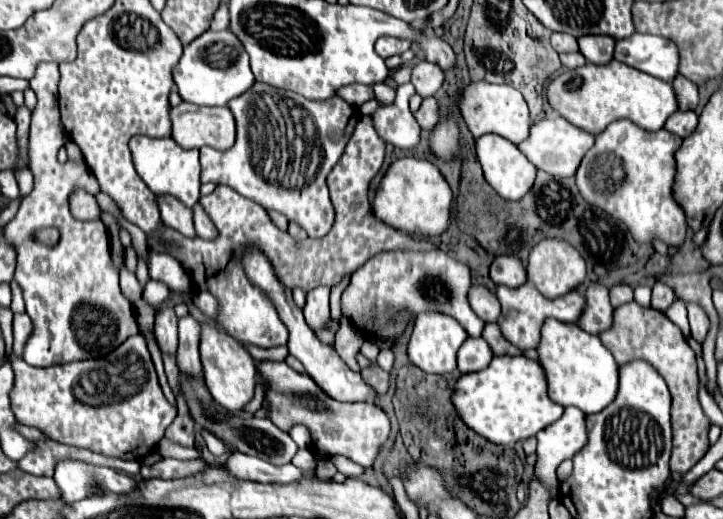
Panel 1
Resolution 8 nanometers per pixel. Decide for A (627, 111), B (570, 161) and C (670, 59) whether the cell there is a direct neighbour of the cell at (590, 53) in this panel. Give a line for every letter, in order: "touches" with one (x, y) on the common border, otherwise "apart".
A: touches (600, 63)
B: apart
C: touches (613, 48)

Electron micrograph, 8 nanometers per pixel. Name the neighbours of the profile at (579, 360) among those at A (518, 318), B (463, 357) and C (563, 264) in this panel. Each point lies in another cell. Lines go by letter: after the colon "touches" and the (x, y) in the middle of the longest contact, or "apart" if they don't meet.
A: touches (555, 319)
B: apart
C: apart

